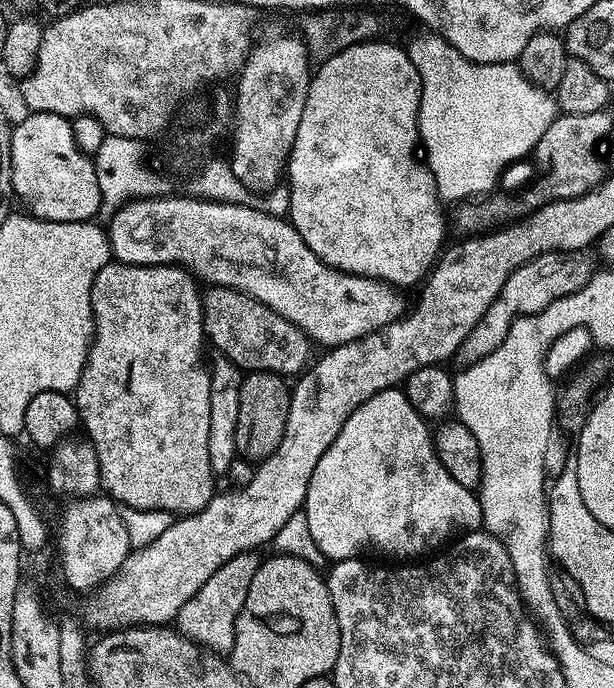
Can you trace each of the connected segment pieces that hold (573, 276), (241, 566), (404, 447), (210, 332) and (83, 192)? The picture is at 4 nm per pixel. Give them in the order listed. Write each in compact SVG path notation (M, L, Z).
M584 250L543 252L538 258L518 266L518 270L514 270L514 274L506 278L498 298L488 307L486 314L482 314L478 326L474 326L470 334L466 334L466 342L462 342L458 353L458 360L461 360L459 363L467 366L486 358L491 352L498 350L498 346L502 346L510 326L518 317L538 314L546 310L546 306L582 290L582 286L590 282L594 271L594 265L588 254Z
M255 551L243 552L230 558L230 562L223 564L212 575L210 582L206 582L206 586L202 586L202 590L198 590L198 594L194 594L194 598L190 598L186 606L182 606L174 621L175 627L188 640L199 644L201 649L217 654L231 653L234 646L234 626L246 602L250 582L254 574L258 574L260 562L261 557Z
M399 387L374 394L374 398L362 402L362 406L346 418L346 426L338 430L338 438L330 442L330 450L326 450L326 454L318 458L318 466L314 466L302 510L318 550L332 562L354 560L368 554L364 552L381 552L384 556L393 556L396 562L412 562L435 553L465 532L481 531L484 523L479 495L473 489L458 486L458 482L450 478L436 453L429 421L423 420L418 410L410 406Z
M212 286L207 291L202 298L207 343L211 347L213 344L215 351L236 365L241 373L273 372L285 378L296 378L309 367L314 344L294 322L233 288Z
M32 112L12 128L12 145L8 149L12 159L12 191L24 199L29 213L39 220L50 222L91 221L95 212L101 211L98 174L93 157L88 156L74 142L72 121L69 117L50 114L49 112Z

